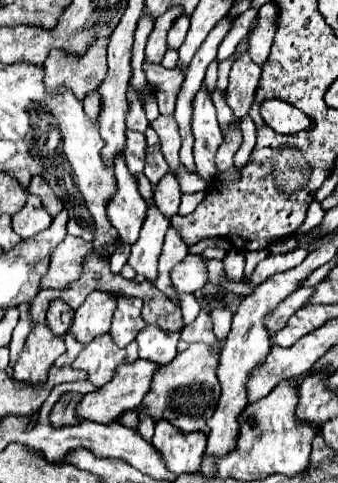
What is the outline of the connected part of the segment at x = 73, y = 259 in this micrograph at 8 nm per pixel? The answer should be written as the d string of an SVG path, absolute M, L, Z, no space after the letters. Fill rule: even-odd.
M67 235L51 255L51 265L41 279L41 289L47 289L47 287L63 289L71 281L79 279L79 273L81 273L79 267L83 263L83 257L91 249L93 249L93 243Z

